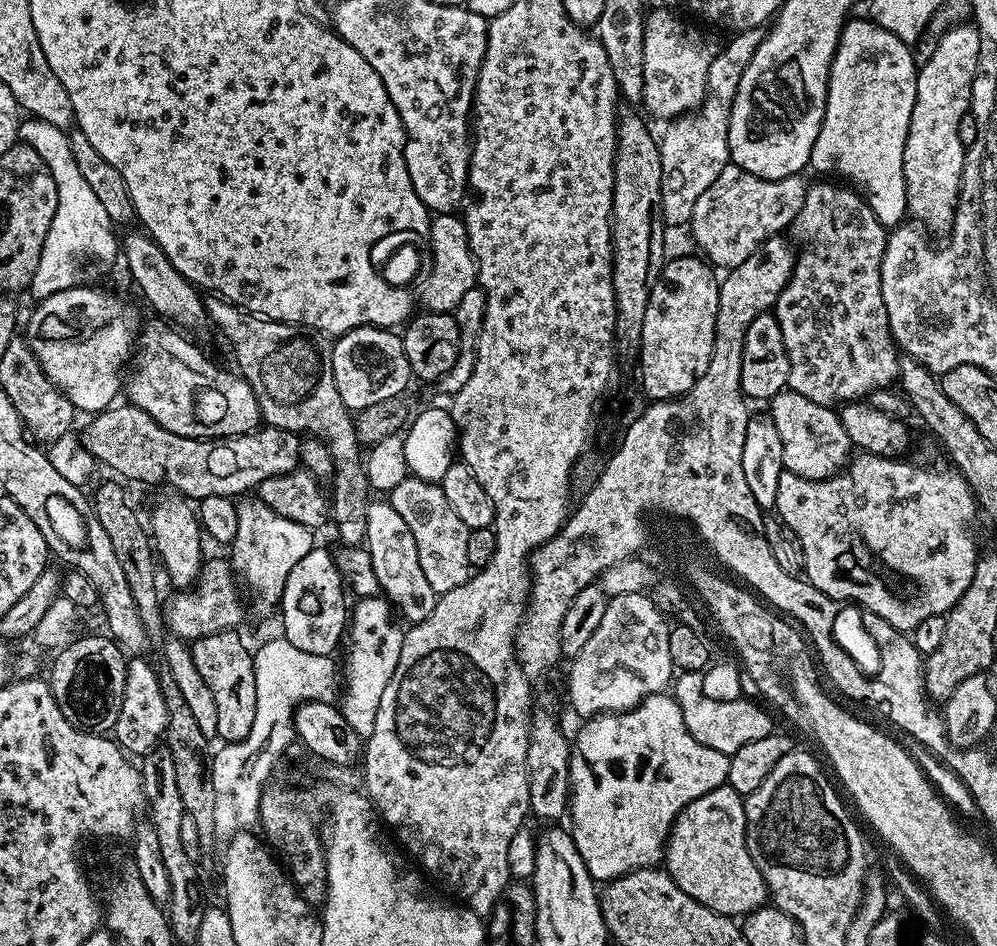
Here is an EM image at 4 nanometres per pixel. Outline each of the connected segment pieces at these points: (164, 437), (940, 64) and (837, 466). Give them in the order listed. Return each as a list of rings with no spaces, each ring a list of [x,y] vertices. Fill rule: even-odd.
[[[131,402],[124,405],[105,408],[103,412],[95,413],[91,417],[88,429],[82,432],[82,439],[86,450],[90,452],[96,462],[113,468],[120,476],[128,480],[145,480],[148,484],[156,484],[165,480],[169,489],[175,490],[181,496],[188,497],[193,502],[211,496],[243,497],[251,490],[259,489],[266,478],[281,476],[287,472],[295,472],[300,458],[300,440],[297,433],[287,432],[281,428],[261,426],[255,432],[247,432],[241,436],[221,436],[207,440],[195,440],[189,436],[179,436],[166,430],[146,410],[136,408]]]
[[[961,22],[939,33],[940,41],[932,48],[928,61],[919,65],[916,73],[916,101],[910,114],[910,130],[904,147],[904,181],[908,199],[908,216],[929,233],[947,234],[956,217],[956,204],[960,201],[960,183],[964,177],[966,140],[960,137],[960,123],[972,107],[972,87],[978,70],[980,31],[975,23]]]
[[[785,390],[770,401],[770,419],[782,440],[782,462],[787,471],[811,480],[829,480],[849,463],[854,449],[846,430],[829,405],[810,402],[802,394]]]

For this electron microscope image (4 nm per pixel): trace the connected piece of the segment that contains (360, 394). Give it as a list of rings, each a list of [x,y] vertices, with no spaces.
[[[355,328],[337,336],[331,345],[331,354],[334,386],[338,386],[342,402],[346,402],[353,413],[366,410],[378,402],[386,402],[386,398],[403,396],[409,391],[408,383],[413,383],[403,339],[387,328]]]

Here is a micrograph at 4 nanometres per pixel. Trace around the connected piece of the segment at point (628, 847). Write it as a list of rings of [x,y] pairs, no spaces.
[[[672,694],[645,696],[640,703],[629,708],[626,712],[606,712],[585,719],[581,724],[584,725],[577,730],[576,740],[574,736],[574,743],[571,745],[572,753],[570,754],[570,818],[572,816],[570,831],[578,854],[582,854],[582,858],[586,862],[586,870],[592,875],[593,880],[607,882],[615,880],[616,877],[627,872],[633,872],[635,868],[651,868],[659,865],[664,858],[664,845],[668,839],[668,831],[672,829],[677,814],[694,798],[700,798],[702,794],[726,783],[730,770],[729,753],[710,750],[710,746],[702,746],[702,742],[698,742],[694,738],[694,734],[690,734],[690,730],[686,730],[686,722],[682,718],[682,712],[676,702],[675,695]]]

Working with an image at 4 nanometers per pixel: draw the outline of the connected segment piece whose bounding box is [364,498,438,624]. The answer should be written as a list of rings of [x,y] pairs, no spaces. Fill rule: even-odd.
[[[382,498],[377,500],[380,501],[369,501],[367,506],[367,534],[364,546],[371,556],[371,565],[374,566],[374,574],[378,578],[381,593],[393,606],[397,615],[408,620],[407,623],[424,621],[434,610],[438,594],[430,586],[426,574],[422,571],[418,559],[418,546],[410,526],[403,521],[402,514],[394,510],[391,501]]]

